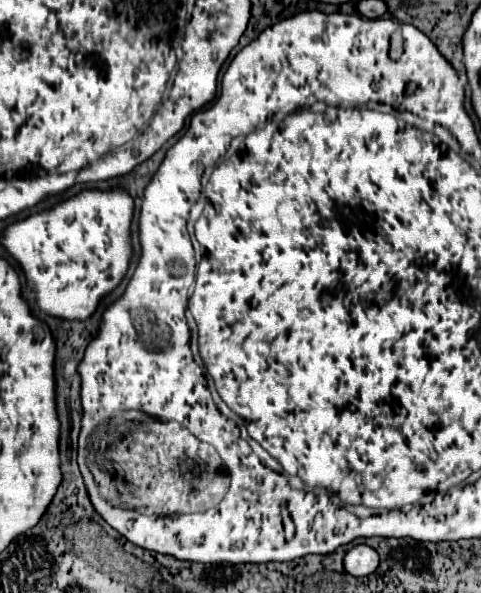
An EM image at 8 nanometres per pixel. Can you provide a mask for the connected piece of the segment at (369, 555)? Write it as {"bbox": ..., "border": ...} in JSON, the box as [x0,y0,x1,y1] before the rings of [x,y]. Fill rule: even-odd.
{"bbox":[344,545,380,577],"border":[[[368,545],[352,547],[344,557],[344,569],[354,577],[364,577],[374,573],[378,563],[380,563],[378,553]]]}

